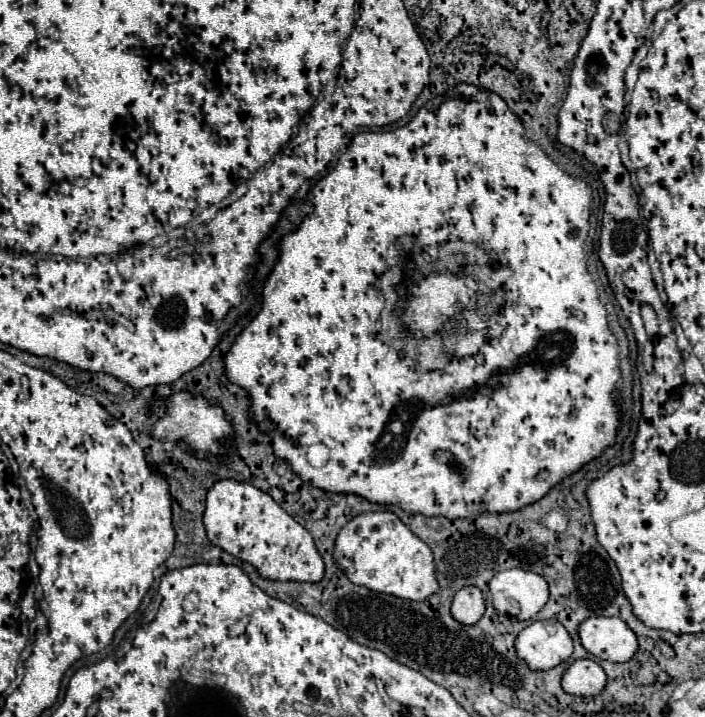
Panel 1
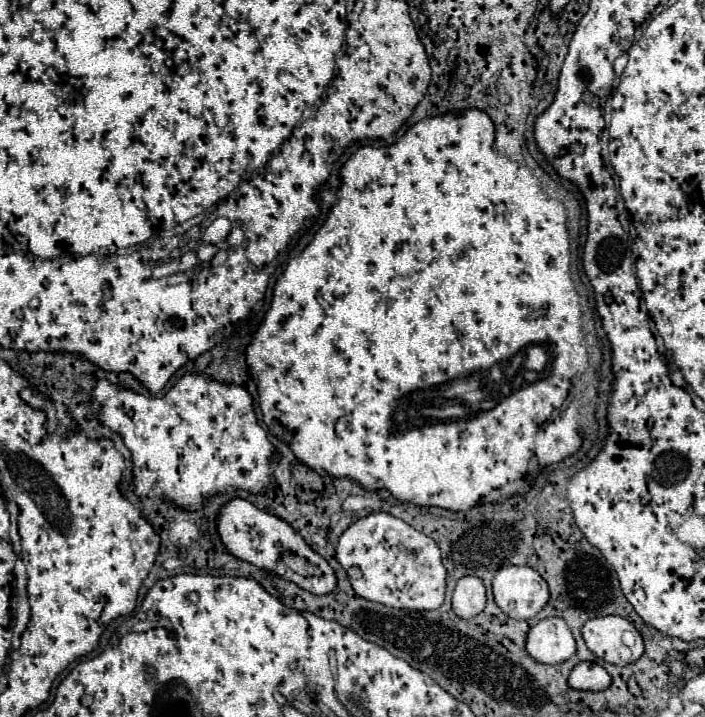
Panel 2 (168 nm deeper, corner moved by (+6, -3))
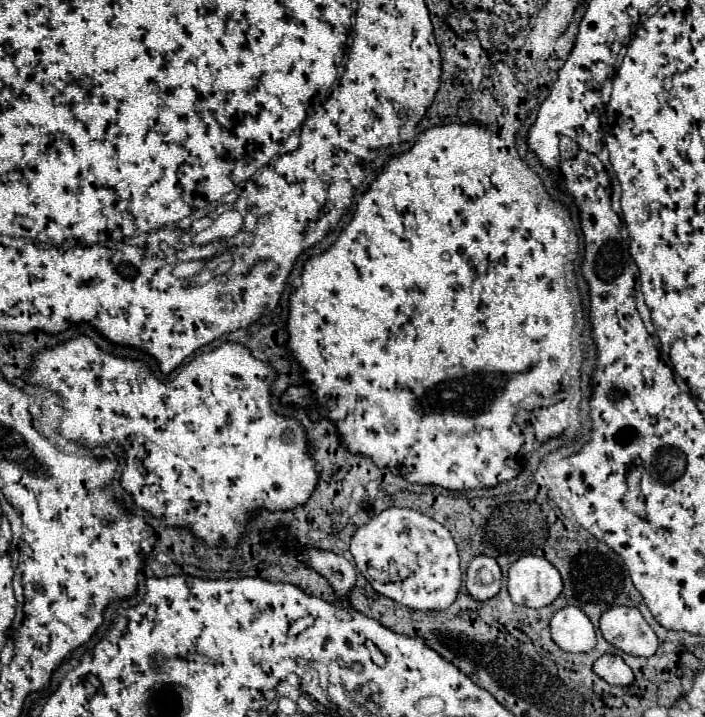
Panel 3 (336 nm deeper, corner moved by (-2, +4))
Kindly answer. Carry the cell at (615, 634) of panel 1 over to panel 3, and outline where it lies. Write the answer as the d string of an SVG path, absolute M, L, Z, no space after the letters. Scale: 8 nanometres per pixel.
M616 606L602 614L600 632L618 650L632 656L654 656L658 638L638 608Z

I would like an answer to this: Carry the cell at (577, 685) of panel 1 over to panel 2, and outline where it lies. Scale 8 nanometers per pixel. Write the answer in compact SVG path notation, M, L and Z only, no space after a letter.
M580 661L568 675L568 685L578 691L602 691L610 685L610 675L598 663Z

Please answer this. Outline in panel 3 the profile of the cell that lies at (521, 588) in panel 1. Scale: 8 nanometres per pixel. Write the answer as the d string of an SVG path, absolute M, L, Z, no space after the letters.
M522 556L508 570L508 592L514 604L542 608L562 592L560 572L540 556Z

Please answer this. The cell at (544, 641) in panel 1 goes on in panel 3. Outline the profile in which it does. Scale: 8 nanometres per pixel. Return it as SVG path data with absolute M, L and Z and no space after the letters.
M566 606L550 620L552 640L566 652L592 652L596 632L588 616L578 606Z

